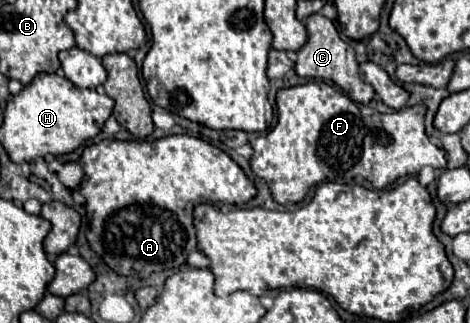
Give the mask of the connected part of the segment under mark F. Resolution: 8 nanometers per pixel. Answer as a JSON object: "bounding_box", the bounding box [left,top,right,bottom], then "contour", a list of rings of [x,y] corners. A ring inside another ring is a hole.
{"bounding_box":[251,81,447,205],"contour":[[[313,81],[313,83],[281,89],[277,93],[279,121],[277,121],[275,129],[271,129],[265,137],[251,139],[251,149],[253,149],[251,171],[269,185],[271,195],[277,203],[287,205],[287,203],[299,203],[307,195],[311,185],[319,185],[323,181],[349,183],[351,179],[361,175],[367,181],[371,181],[371,185],[375,189],[383,189],[399,177],[419,173],[419,169],[425,165],[445,169],[445,163],[447,163],[445,153],[427,141],[425,123],[423,123],[425,111],[427,109],[423,105],[413,105],[413,107],[405,107],[405,109],[399,109],[393,113],[369,115],[369,117],[365,117],[365,123],[363,123],[359,105],[355,105],[343,91],[339,91],[337,87],[333,87],[329,83]],[[301,175],[305,175],[303,177],[305,185],[301,185],[301,181],[297,181],[297,177],[301,177]]]}

